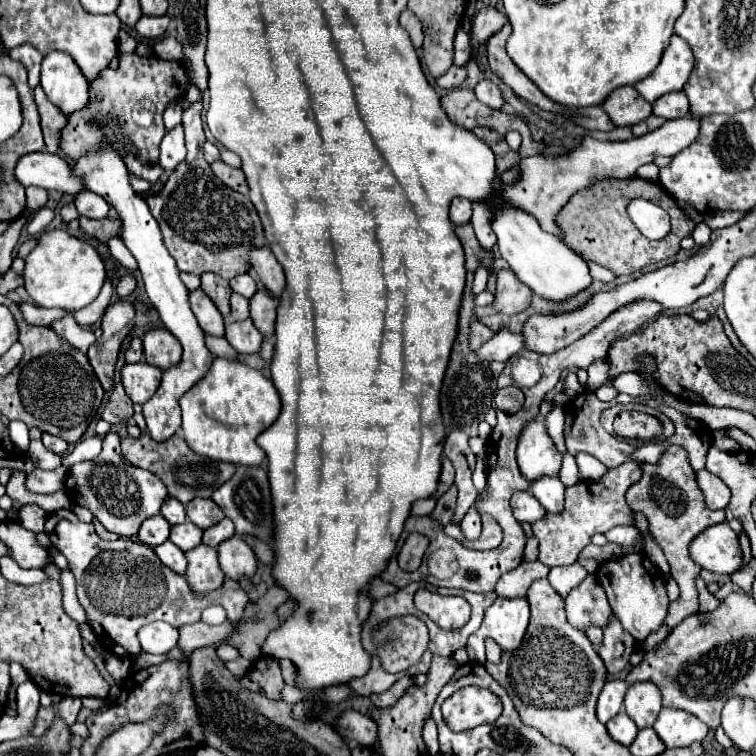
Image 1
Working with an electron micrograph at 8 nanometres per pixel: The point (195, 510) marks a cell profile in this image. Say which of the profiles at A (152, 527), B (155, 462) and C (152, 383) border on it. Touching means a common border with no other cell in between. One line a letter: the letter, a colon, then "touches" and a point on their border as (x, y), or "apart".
A: apart
B: touches (196, 498)
C: apart

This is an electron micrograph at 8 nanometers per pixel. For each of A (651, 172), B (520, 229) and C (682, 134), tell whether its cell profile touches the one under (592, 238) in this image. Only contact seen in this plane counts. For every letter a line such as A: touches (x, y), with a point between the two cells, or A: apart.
A: touches (646, 179)
B: touches (572, 250)
C: touches (584, 188)

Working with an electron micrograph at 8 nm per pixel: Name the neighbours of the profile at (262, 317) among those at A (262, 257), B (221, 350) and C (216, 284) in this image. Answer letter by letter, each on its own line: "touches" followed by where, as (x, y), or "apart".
A: touches (271, 293)
B: apart
C: apart

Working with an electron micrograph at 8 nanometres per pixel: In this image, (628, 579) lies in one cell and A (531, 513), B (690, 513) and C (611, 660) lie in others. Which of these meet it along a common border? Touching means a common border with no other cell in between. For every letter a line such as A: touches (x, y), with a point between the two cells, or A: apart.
A: apart
B: touches (660, 624)
C: touches (620, 623)

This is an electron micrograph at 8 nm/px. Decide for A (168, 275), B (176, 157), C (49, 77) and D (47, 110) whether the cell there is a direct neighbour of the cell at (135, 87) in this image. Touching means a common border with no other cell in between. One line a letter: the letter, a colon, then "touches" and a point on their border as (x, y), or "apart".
A: touches (119, 154)
B: touches (159, 152)
C: touches (85, 105)
D: touches (61, 132)

